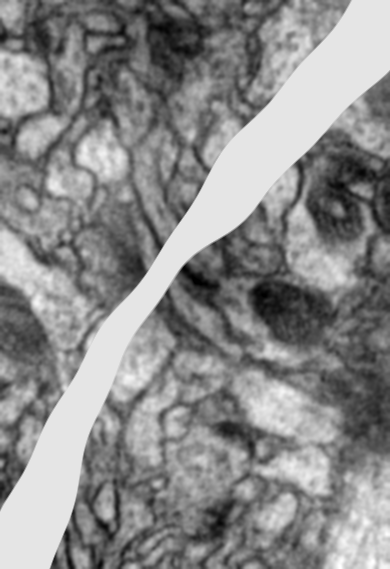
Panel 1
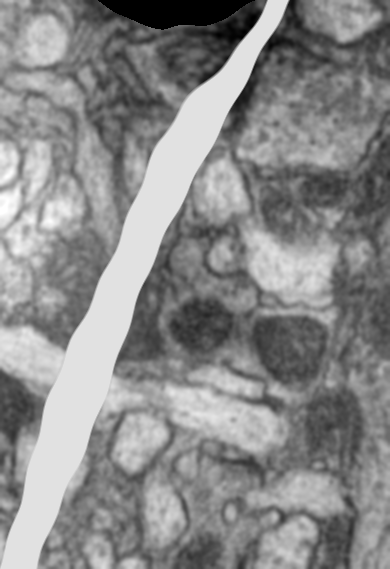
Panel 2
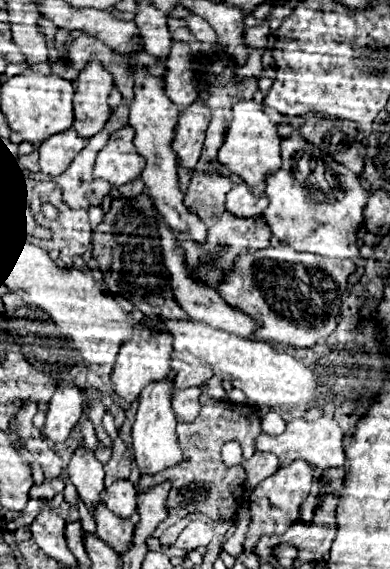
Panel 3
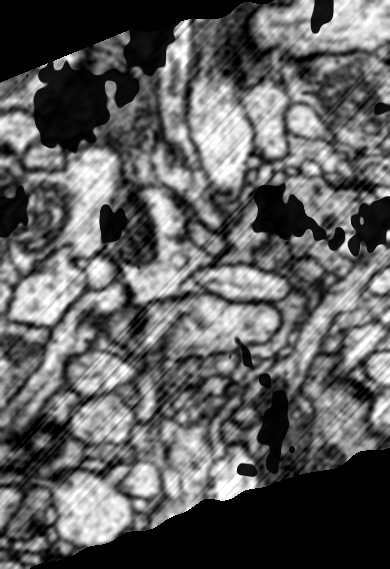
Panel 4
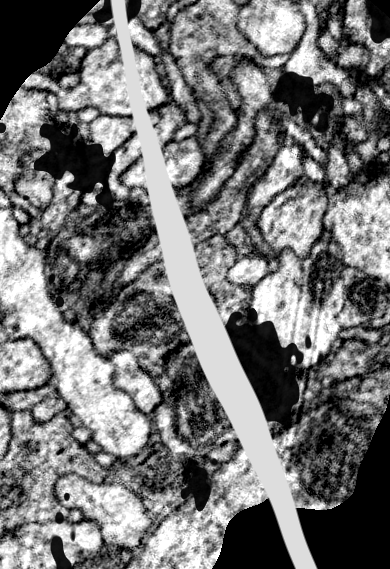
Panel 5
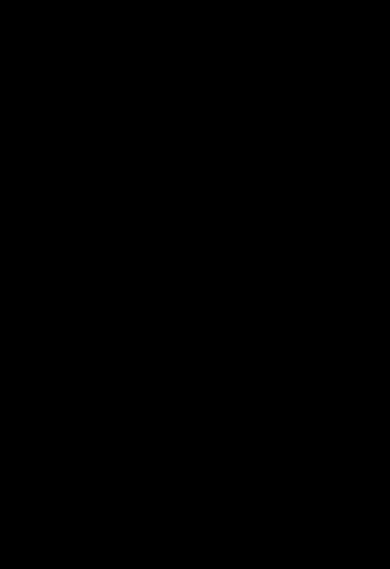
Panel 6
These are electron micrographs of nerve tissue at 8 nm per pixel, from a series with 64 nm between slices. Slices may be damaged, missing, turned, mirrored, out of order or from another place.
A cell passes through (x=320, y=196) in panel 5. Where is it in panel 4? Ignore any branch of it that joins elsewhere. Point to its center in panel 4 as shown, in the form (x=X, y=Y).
(x=41, y=298)

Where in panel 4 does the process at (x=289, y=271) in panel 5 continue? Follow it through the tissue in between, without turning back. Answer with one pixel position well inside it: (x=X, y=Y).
(x=70, y=206)

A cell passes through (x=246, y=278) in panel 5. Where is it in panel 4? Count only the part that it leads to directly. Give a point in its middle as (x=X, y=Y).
(x=100, y=271)

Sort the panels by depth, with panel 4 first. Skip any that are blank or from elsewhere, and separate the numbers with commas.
4, 1, 3, 2, 5

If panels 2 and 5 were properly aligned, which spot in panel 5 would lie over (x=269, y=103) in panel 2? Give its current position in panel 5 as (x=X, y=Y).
(x=383, y=199)

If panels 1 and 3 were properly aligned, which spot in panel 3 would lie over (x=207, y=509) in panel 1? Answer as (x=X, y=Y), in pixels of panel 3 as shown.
(x=223, y=490)

